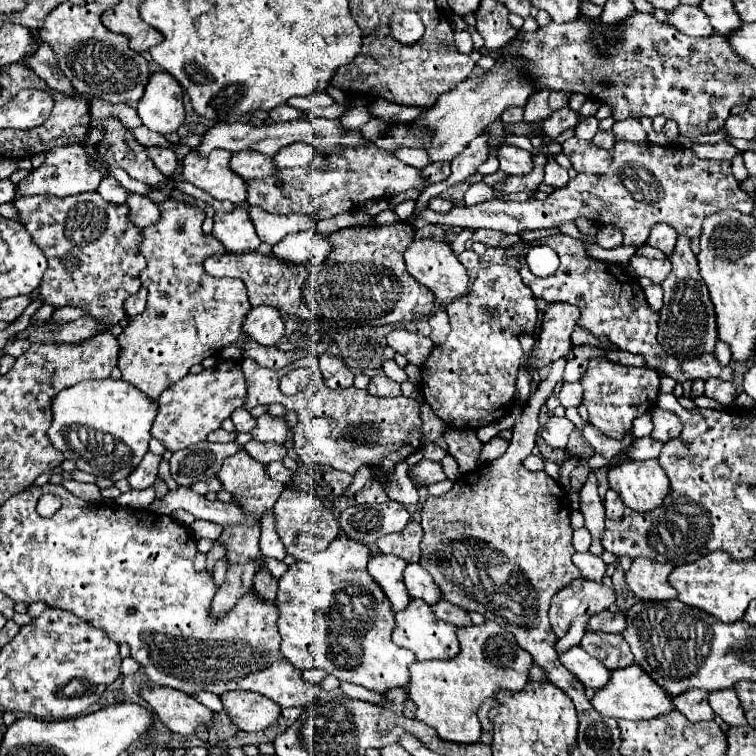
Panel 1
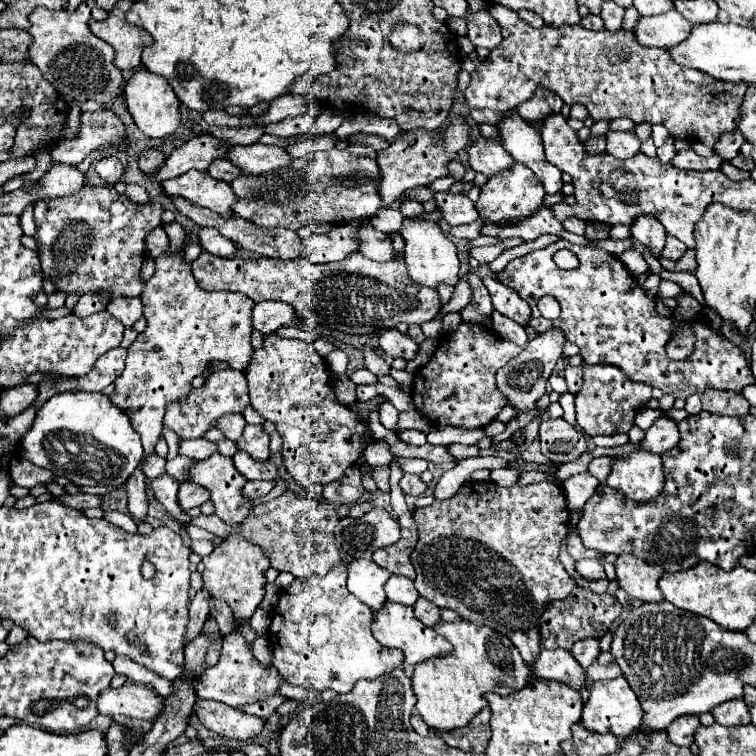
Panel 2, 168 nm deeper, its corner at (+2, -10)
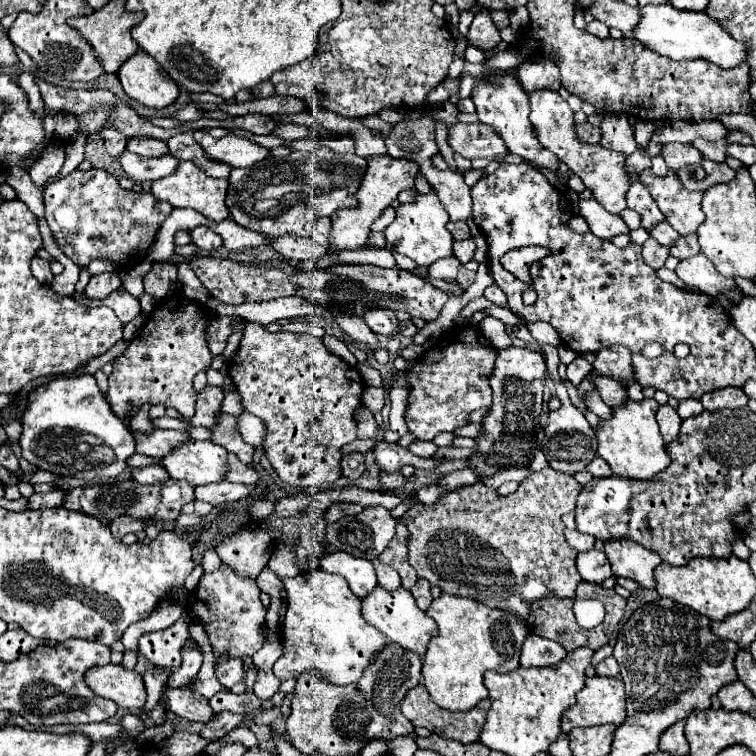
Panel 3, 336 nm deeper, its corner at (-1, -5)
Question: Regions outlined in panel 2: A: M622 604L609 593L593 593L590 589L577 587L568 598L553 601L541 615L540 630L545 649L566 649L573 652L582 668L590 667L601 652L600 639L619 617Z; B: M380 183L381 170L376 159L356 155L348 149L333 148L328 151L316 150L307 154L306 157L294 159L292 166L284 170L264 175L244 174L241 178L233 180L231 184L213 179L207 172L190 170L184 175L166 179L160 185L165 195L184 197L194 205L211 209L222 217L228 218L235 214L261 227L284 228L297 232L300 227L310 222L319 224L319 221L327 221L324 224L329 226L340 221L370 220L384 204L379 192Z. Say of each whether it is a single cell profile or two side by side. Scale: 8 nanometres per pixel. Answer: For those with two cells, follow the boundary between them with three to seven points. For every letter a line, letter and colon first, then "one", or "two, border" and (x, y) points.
A: two, border (598, 638), (589, 635), (581, 638), (570, 650)
B: two, border (230, 184), (237, 198), (232, 205), (234, 213)

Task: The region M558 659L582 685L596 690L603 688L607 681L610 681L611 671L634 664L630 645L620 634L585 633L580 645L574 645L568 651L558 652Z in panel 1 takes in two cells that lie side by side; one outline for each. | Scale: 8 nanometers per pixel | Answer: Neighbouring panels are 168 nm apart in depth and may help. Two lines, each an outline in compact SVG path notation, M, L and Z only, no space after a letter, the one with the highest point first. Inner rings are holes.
M585 633L580 648L611 671L634 664L630 645L620 634Z
M574 645L568 651L558 652L558 659L585 687L598 690L610 681L611 670L595 660L595 657L588 655L580 645Z

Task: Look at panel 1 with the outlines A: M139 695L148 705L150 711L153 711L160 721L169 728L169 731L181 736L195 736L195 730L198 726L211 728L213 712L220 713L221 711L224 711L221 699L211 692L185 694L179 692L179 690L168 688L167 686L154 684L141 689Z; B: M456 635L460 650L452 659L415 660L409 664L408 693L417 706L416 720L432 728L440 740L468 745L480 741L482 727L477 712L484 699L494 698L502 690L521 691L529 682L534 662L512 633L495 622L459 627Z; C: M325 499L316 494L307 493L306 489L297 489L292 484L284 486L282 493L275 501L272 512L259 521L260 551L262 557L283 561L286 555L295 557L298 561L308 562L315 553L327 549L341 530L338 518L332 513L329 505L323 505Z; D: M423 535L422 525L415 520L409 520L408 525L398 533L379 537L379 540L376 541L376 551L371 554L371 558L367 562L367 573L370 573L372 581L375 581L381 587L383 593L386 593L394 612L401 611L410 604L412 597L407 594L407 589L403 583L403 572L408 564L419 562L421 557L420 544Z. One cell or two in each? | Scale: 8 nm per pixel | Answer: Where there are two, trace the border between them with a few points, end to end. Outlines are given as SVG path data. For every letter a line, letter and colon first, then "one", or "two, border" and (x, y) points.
A: two, border (189, 695), (193, 696), (212, 712)
B: one
C: two, border (272, 512), (274, 531), (278, 535), (283, 548), (288, 553)
D: two, border (376, 551), (394, 554), (407, 564)

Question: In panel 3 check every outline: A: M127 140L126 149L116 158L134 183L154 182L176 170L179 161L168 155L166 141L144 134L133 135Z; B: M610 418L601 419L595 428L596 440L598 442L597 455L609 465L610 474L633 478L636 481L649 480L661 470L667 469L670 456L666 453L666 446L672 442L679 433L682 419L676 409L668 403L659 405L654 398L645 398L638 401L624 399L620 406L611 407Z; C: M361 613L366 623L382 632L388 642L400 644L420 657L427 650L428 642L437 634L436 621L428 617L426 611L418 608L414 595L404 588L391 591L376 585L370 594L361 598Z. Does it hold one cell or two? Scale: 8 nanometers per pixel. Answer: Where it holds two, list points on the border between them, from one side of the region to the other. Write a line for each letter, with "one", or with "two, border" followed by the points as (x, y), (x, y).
A: two, border (126, 149), (144, 157), (160, 157), (165, 153), (167, 154)
B: two, border (659, 405), (654, 417), (660, 436), (665, 443)
C: one

